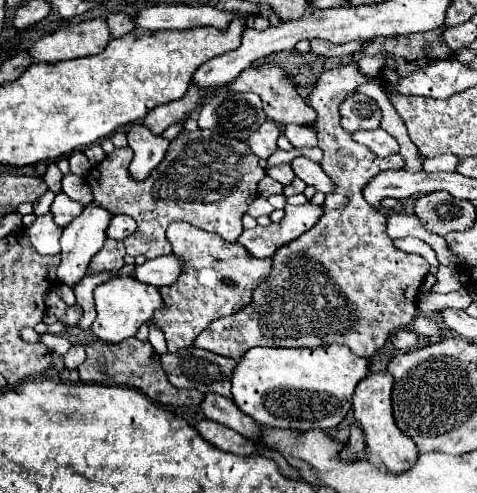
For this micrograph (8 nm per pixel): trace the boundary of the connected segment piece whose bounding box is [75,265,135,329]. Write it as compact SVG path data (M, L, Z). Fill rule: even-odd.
M125 265L123 269L119 271L101 271L101 273L89 273L81 279L81 283L75 287L75 297L77 297L77 305L81 305L81 309L85 311L83 313L83 319L79 321L81 323L81 329L89 329L89 325L93 323L95 319L95 301L93 301L93 291L97 285L113 279L113 277L123 277L123 275L131 275L133 273L133 267L135 265Z

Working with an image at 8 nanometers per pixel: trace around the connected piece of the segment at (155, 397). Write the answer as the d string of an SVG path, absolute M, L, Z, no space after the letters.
M129 337L117 345L105 343L105 341L91 341L87 347L87 359L83 365L79 365L79 377L81 383L101 383L101 385L123 385L139 389L143 395L147 395L151 401L161 405L199 405L203 399L203 393L197 389L177 389L167 381L167 375L161 369L159 355L153 351L149 341L141 341L137 337Z

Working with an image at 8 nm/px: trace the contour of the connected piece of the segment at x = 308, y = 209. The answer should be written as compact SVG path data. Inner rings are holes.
M305 203L299 207L285 205L285 217L281 223L271 223L269 227L245 229L237 239L237 243L243 245L249 251L249 255L257 259L273 257L273 253L279 247L309 231L317 223L321 213L323 213L321 207L313 203Z

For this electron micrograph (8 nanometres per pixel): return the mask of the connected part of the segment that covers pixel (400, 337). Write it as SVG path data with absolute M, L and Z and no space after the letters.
M399 329L399 331L393 333L391 341L393 341L393 347L395 349L411 351L417 345L417 333L415 331L409 331L409 329Z

